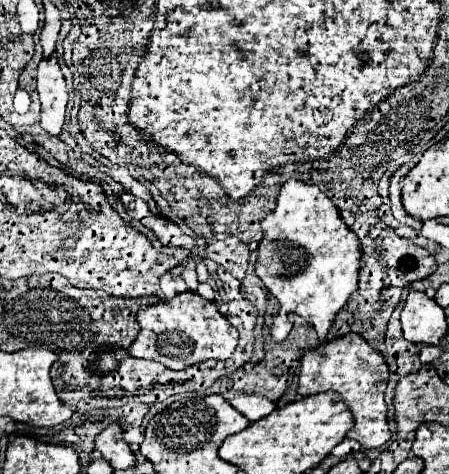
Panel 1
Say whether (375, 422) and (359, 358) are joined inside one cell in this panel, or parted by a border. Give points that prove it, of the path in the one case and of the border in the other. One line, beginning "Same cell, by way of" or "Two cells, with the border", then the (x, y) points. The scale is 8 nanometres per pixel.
Same cell, by way of (374, 425), (362, 421), (356, 395)

